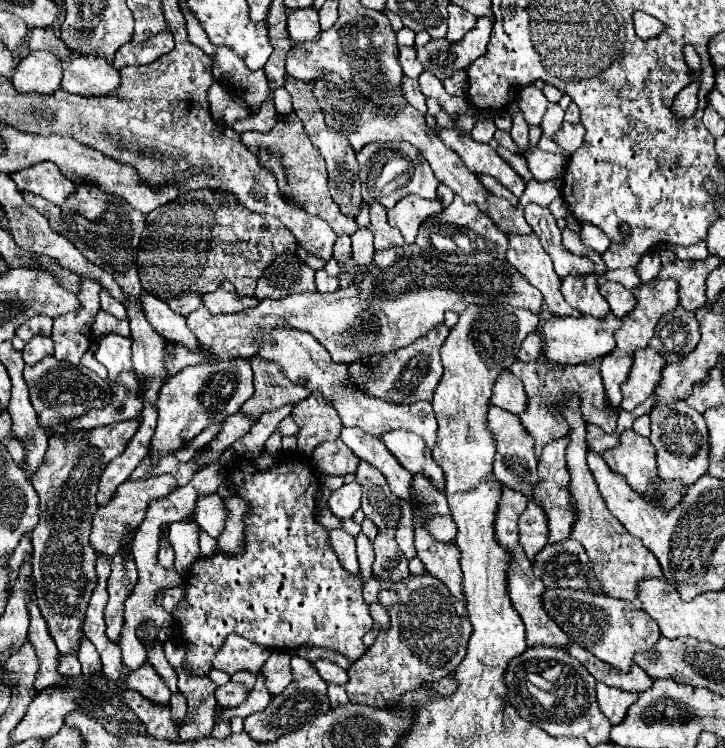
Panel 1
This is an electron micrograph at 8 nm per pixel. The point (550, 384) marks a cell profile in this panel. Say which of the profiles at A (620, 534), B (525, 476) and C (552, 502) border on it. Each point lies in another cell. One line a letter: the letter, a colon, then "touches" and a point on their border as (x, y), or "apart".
A: touches (579, 411)
B: touches (528, 434)
C: touches (549, 442)

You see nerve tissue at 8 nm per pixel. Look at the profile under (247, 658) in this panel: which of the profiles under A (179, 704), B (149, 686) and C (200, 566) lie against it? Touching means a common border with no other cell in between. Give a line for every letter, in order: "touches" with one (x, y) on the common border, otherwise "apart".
A: apart
B: apart
C: touches (244, 638)

